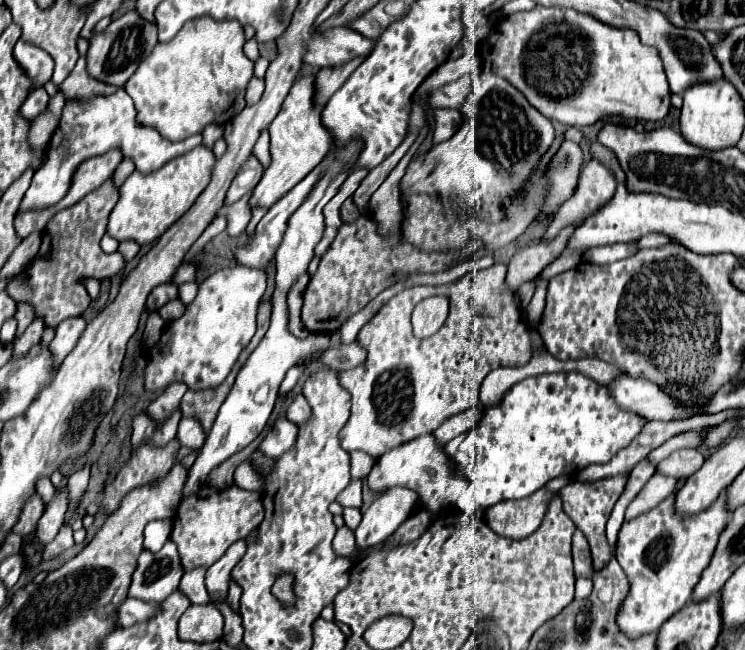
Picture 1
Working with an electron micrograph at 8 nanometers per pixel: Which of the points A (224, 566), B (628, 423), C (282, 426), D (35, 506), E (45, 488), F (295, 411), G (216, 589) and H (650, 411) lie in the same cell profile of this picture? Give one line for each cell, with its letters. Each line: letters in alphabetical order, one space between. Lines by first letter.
A G
B
C
D
E
F
H

